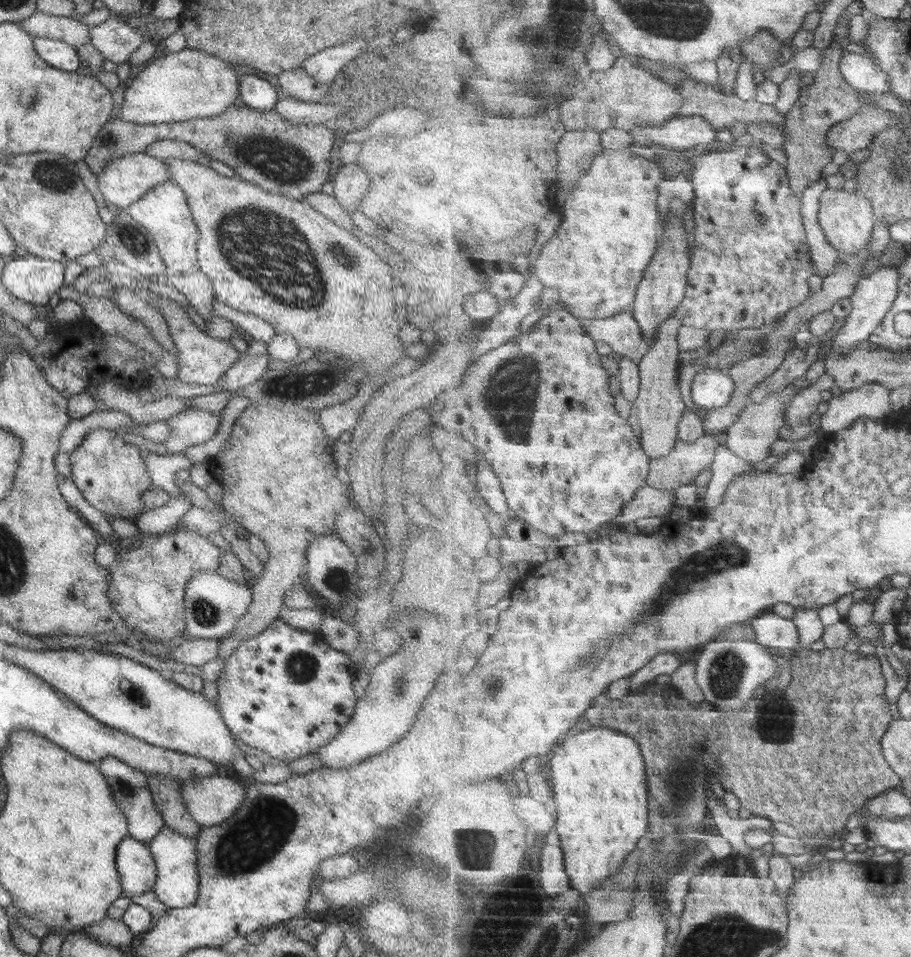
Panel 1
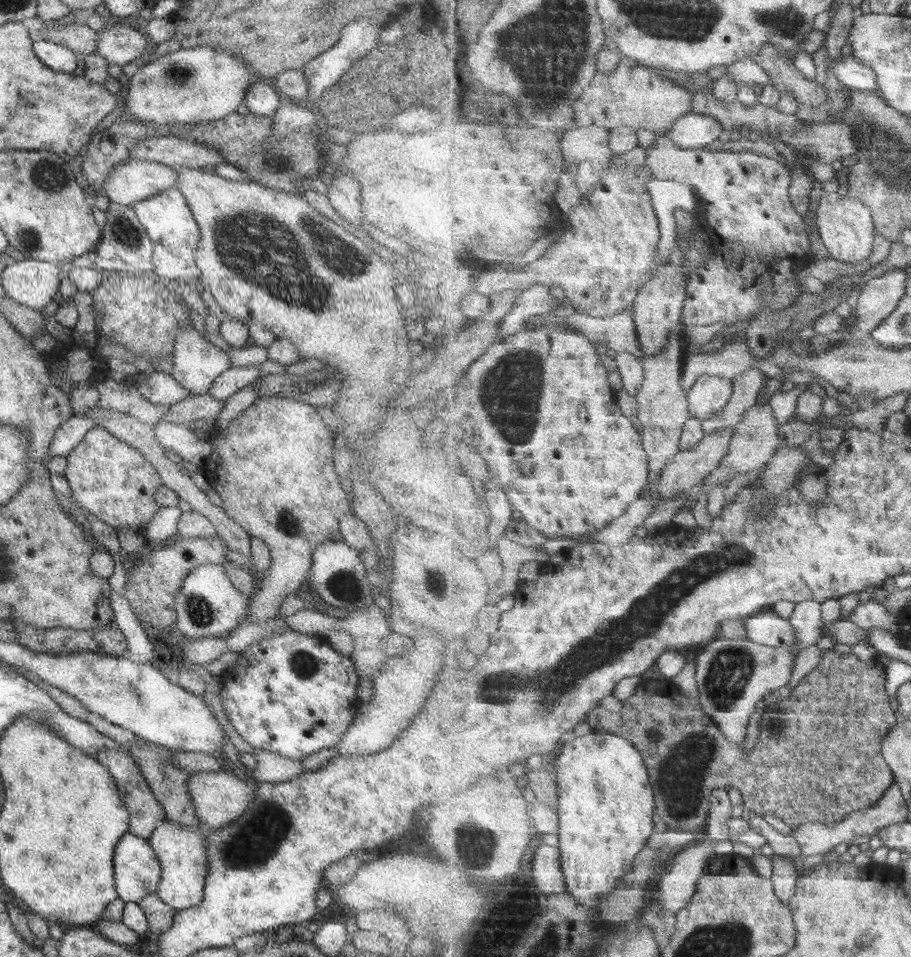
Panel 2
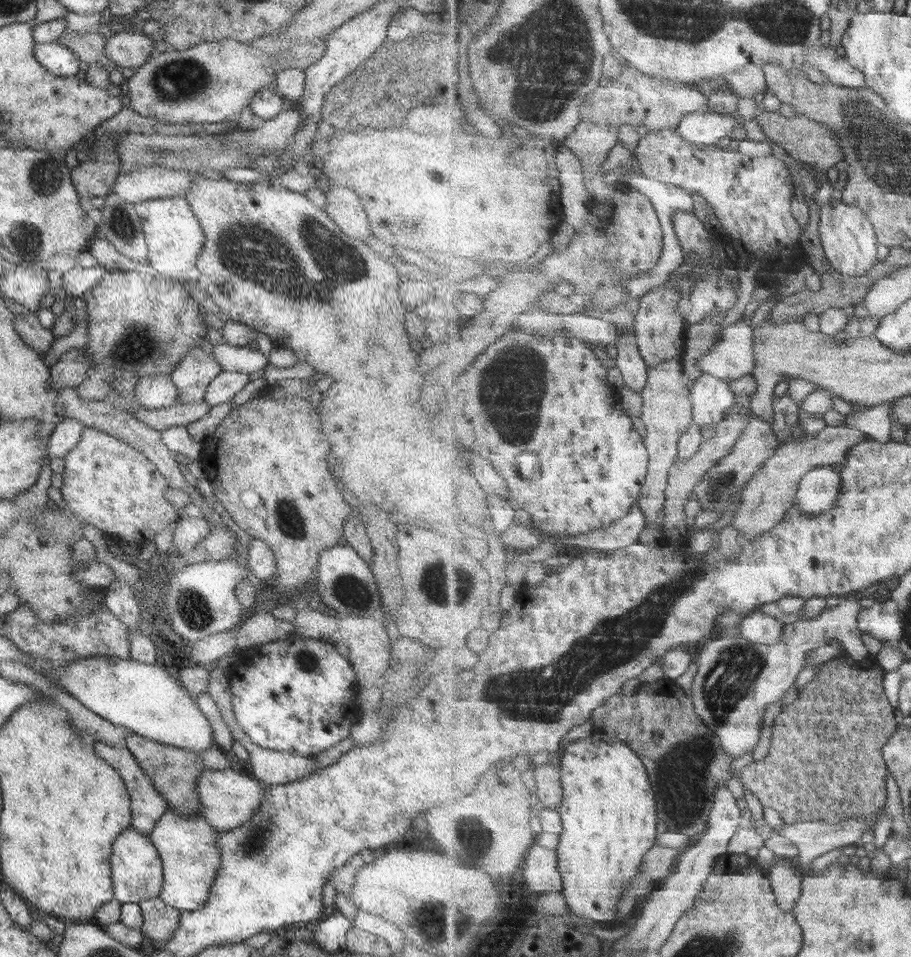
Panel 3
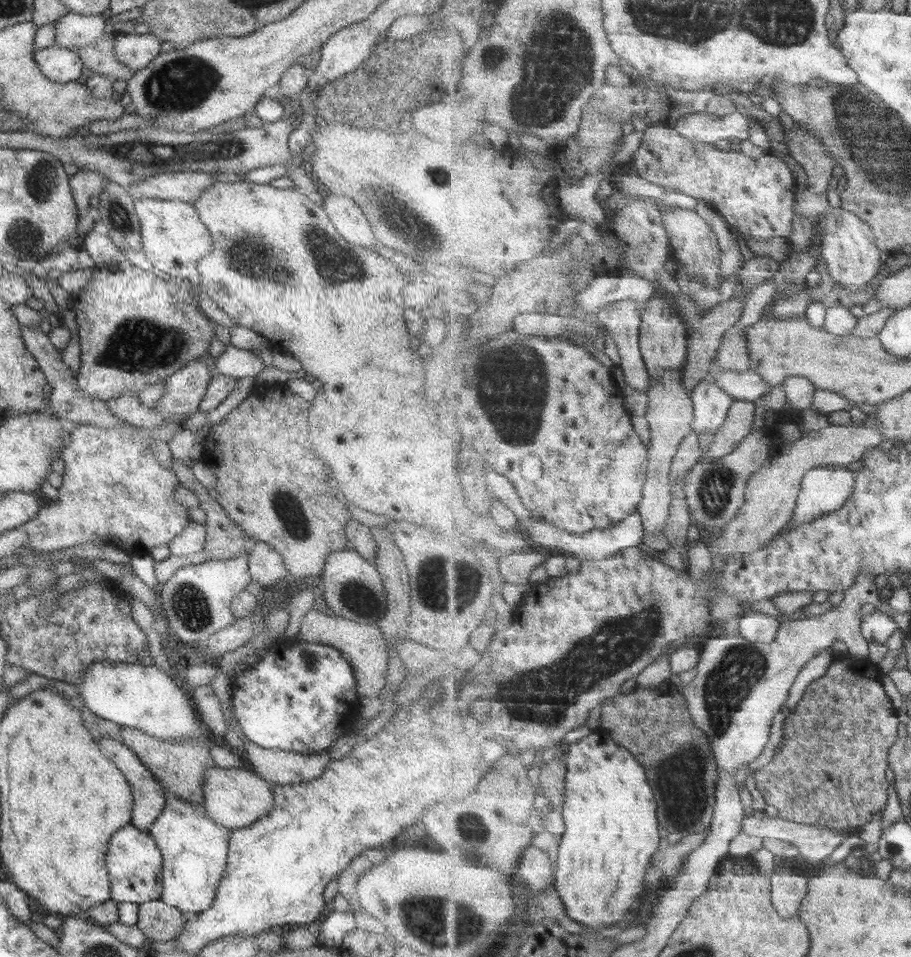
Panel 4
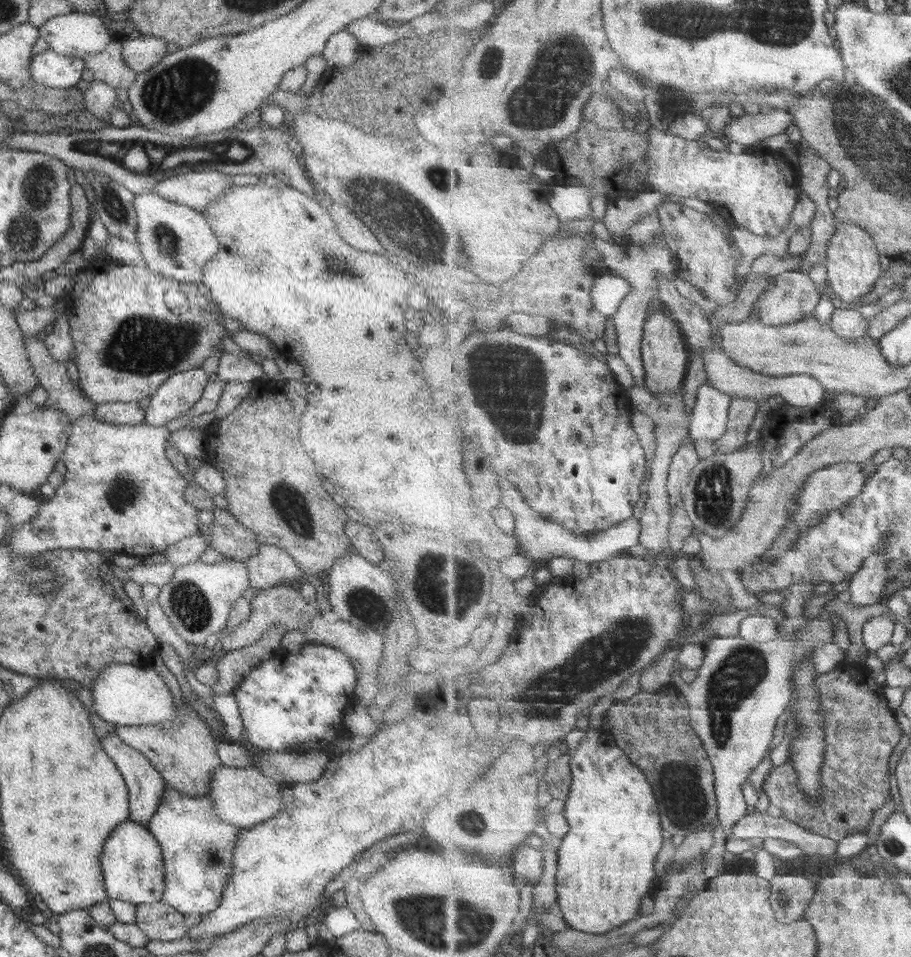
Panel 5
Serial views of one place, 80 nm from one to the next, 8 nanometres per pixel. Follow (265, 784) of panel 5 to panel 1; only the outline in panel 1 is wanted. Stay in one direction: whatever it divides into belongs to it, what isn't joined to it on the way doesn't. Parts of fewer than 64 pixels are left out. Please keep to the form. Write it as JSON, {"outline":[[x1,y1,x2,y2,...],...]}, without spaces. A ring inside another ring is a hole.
{"outline":[[205,776,180,786,181,800,201,828,217,826,242,805,245,789,223,776]]}

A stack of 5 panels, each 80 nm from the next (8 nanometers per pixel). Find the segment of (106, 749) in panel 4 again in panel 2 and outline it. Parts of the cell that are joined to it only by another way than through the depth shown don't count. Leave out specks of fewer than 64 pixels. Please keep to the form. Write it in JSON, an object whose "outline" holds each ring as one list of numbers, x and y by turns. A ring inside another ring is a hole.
{"outline":[[99,750,97,762,109,772,109,776,115,782,117,794,121,798,121,802,127,807,128,818,128,833,136,835,137,838,148,840,151,832,155,830,159,823,164,819,164,810,162,806,157,804,153,794,151,794,148,785,146,784,140,769,128,754,119,754,114,750]]}

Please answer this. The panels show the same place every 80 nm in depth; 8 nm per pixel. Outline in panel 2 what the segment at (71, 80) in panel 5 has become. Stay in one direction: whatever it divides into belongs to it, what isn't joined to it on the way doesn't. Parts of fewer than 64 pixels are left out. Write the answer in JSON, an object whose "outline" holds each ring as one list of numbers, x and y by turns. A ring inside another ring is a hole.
{"outline":[[40,39,32,42,33,54,53,73,73,73,77,68,77,55,63,45]]}

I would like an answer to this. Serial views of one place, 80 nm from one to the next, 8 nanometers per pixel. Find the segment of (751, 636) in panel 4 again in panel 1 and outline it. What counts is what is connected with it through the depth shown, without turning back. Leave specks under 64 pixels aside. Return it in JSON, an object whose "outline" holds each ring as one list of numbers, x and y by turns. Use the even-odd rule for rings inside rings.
{"outline":[[770,611,753,617,749,623,756,640,763,646,795,649,799,644,799,629,792,619,783,618]]}

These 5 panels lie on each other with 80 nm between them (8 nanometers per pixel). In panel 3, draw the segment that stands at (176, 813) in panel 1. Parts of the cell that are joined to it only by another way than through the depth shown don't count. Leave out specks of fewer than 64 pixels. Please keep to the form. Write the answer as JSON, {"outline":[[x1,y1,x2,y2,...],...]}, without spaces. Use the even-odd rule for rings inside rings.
{"outline":[[135,734,126,736,125,744,125,749,133,756,139,768,143,770,143,774,149,778,155,792,161,796,169,809,182,814,181,816,191,816,200,812,201,806,195,792,195,782,203,769,197,753,158,743]]}

